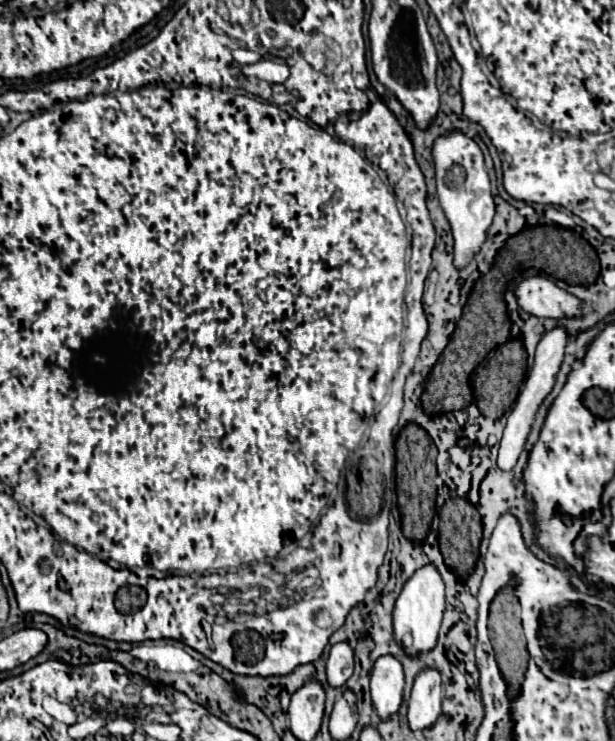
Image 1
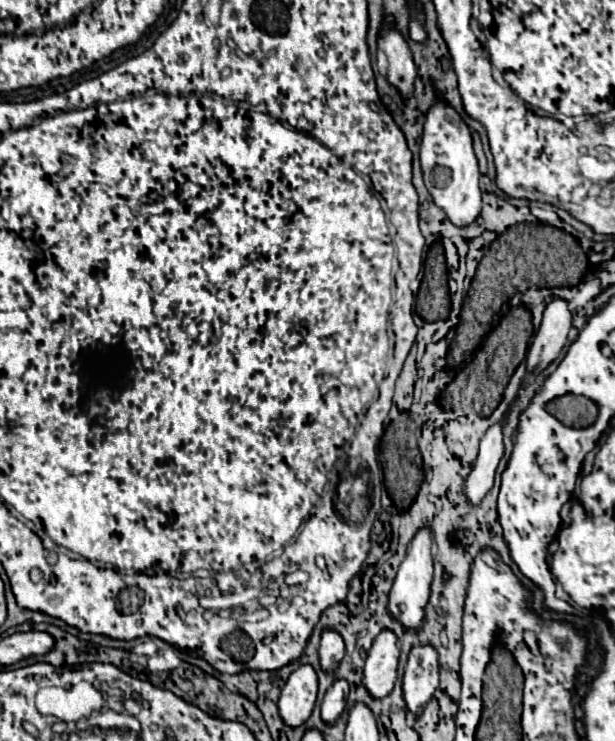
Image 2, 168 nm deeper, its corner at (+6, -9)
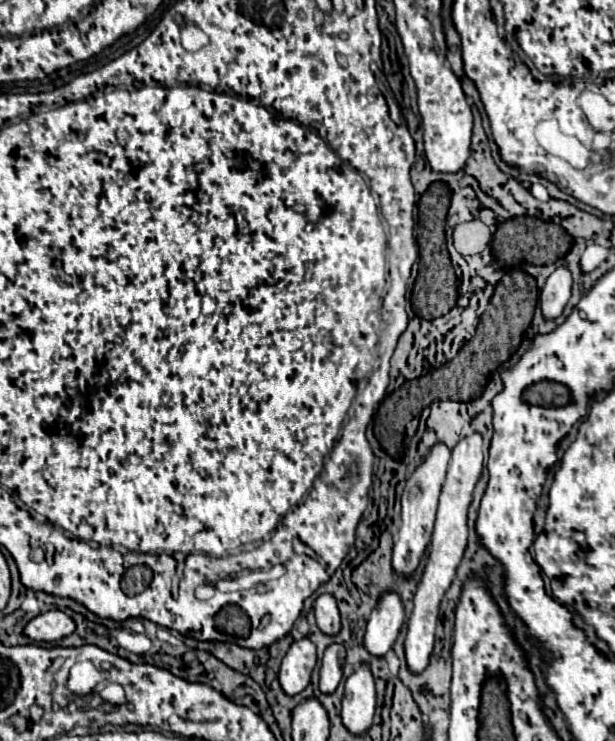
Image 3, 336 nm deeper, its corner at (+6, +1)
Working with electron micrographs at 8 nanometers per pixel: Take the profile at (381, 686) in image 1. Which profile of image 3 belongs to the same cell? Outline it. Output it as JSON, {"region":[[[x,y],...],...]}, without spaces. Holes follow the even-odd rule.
{"region":[[[384,594],[368,620],[368,628],[364,634],[366,650],[376,658],[386,656],[398,638],[402,622],[404,622],[404,608],[400,596]]]}

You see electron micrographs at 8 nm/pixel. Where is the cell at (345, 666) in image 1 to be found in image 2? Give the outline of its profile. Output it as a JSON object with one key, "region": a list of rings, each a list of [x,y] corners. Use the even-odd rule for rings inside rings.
{"region":[[[332,628],[324,630],[322,636],[320,636],[320,650],[318,652],[320,652],[320,664],[322,664],[322,668],[324,670],[336,670],[338,664],[340,664],[340,660],[346,654],[342,636],[336,630],[332,630]]]}

